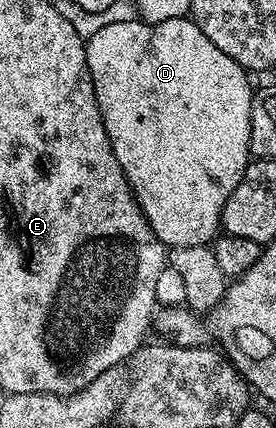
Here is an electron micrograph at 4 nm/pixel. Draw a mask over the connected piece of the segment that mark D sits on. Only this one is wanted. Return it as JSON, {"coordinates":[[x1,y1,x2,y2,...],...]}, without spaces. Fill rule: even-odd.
{"coordinates":[[138,18,130,20,129,22,117,22,114,20,109,26,97,30,97,34,86,37,85,43,87,45,87,65,89,66,89,74,93,78,93,90,97,98,97,106,101,110,101,118,105,122,105,134,109,134,109,142,113,146,113,154,117,154,117,162,121,166,125,178,131,184,131,192,135,196,135,201,141,206,141,210,145,214,145,218,149,222,153,234,157,234,159,241,168,249,180,248,181,246,210,245,212,241,220,235,225,202,229,198,229,194,233,194,233,190,237,190,237,182,241,182,243,171,246,170,249,161,252,159,249,130,251,129,251,94,253,91,253,84,247,81,247,77,249,77,248,73,241,65,235,62,233,58,229,58,228,54,219,50,217,46,213,46,213,42,209,42,209,38,205,38,205,34,195,25,195,21,190,18,169,18,169,22,157,22,156,24,144,24,143,21]]}

